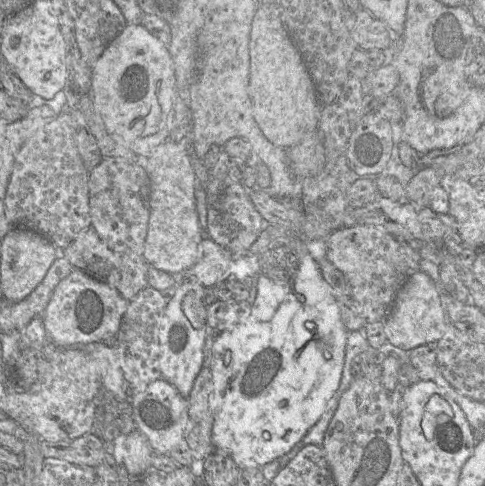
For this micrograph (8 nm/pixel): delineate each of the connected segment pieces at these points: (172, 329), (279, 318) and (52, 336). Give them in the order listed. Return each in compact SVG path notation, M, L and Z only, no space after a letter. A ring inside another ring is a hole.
M185 280L175 289L174 295L167 302L161 320L159 333L161 377L171 383L178 392L188 399L195 378L203 368L203 349L207 324L207 307L202 304L205 287L197 280Z
M299 233L290 236L294 238L294 254L300 263L297 274L285 284L276 284L260 274L249 317L218 333L212 346L212 443L226 451L239 469L262 468L289 452L319 420L342 376L348 331L341 321L337 298L308 253L306 240L298 239Z
M75 269L61 280L41 315L49 339L58 347L83 347L116 336L128 302L114 288Z

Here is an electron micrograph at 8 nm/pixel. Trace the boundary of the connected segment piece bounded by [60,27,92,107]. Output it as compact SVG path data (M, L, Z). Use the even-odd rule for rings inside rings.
M60 28L66 46L66 81L63 92L66 105L78 107L81 98L90 93L92 69L82 58L74 29Z

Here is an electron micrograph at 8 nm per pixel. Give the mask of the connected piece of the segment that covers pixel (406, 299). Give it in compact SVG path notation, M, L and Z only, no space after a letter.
M422 272L412 273L398 291L393 306L384 320L387 342L404 351L436 343L444 334L447 318L438 294L438 284Z

